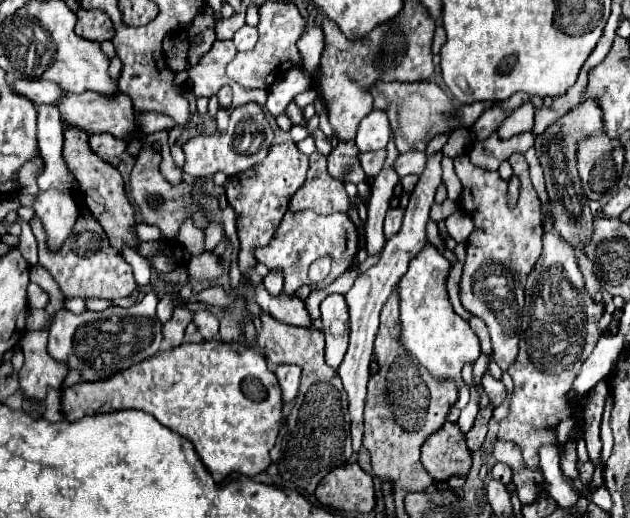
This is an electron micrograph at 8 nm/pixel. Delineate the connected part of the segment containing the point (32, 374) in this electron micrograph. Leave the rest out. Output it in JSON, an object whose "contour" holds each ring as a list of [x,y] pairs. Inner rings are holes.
{"contour":[[[27,331],[21,339],[25,363],[19,371],[19,385],[25,399],[43,401],[49,387],[61,387],[67,375],[67,365],[55,361],[47,353],[47,331]]]}

